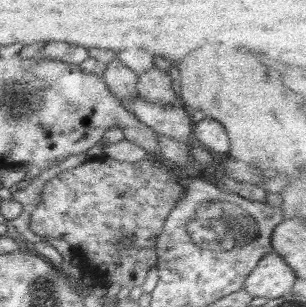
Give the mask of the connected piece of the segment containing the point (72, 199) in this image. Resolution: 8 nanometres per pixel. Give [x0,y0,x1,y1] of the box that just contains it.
[28,155,184,289]

